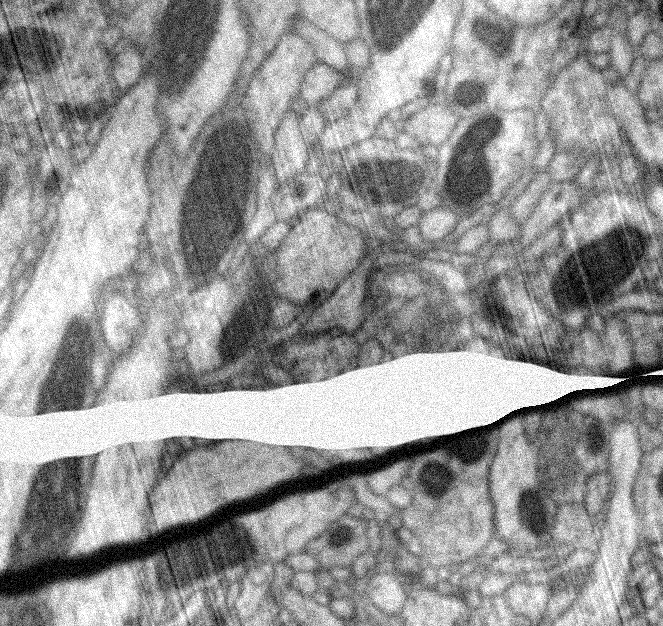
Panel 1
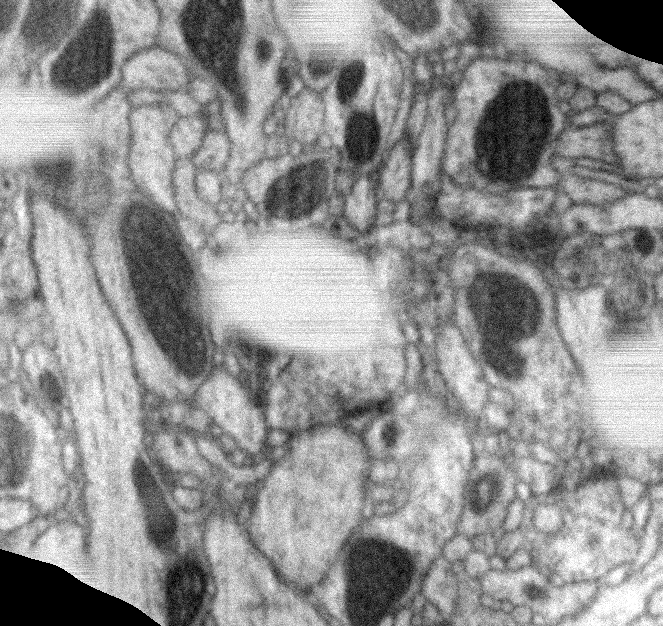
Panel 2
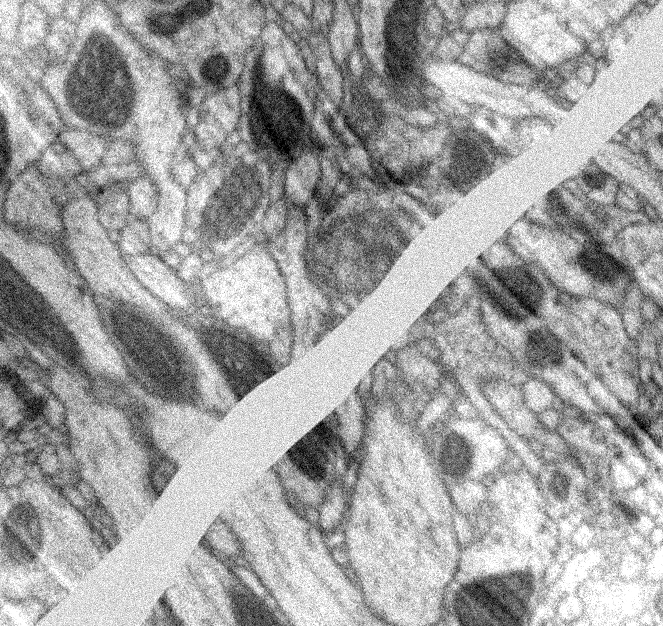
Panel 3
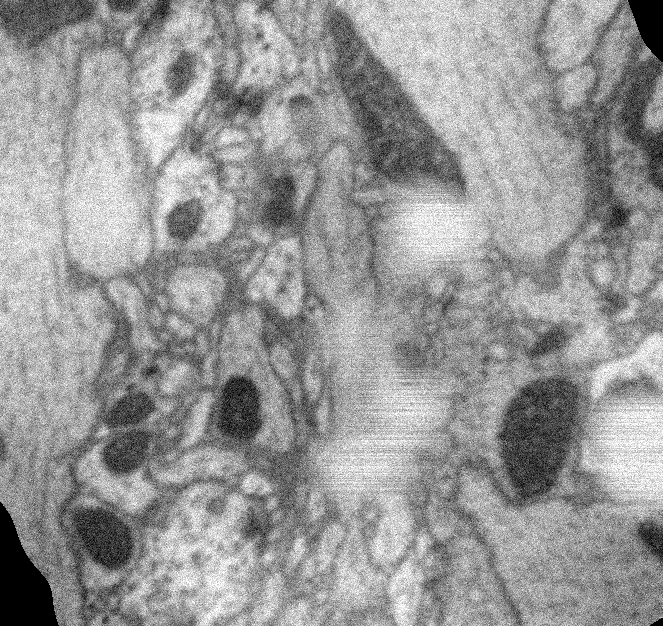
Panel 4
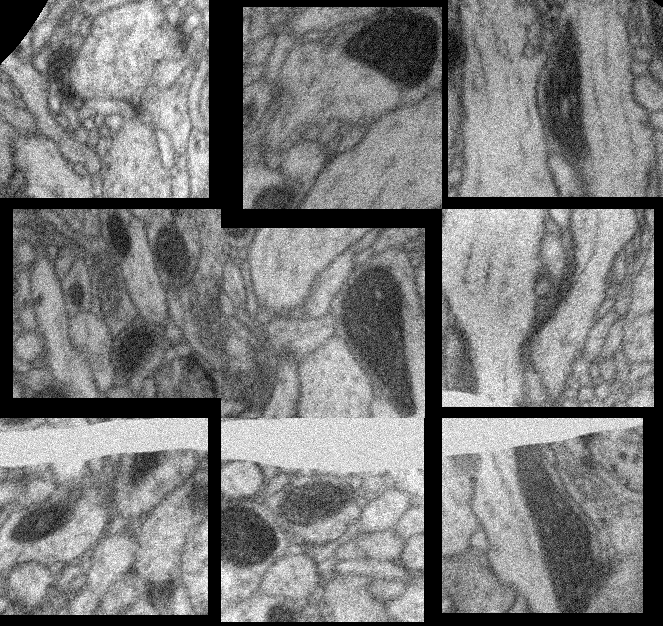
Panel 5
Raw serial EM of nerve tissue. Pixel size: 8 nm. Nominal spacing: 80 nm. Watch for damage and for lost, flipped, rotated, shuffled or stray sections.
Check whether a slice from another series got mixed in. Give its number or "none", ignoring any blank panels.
4

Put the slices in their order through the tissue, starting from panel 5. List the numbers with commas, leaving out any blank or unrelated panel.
5, 3, 1, 2

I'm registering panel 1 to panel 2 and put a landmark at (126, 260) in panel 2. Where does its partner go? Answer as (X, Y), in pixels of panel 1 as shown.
(199, 160)

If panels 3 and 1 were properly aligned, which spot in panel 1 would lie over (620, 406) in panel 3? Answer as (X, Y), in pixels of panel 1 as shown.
(430, 553)

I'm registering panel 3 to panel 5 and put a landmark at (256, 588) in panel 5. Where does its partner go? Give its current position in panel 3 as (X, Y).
(238, 80)

